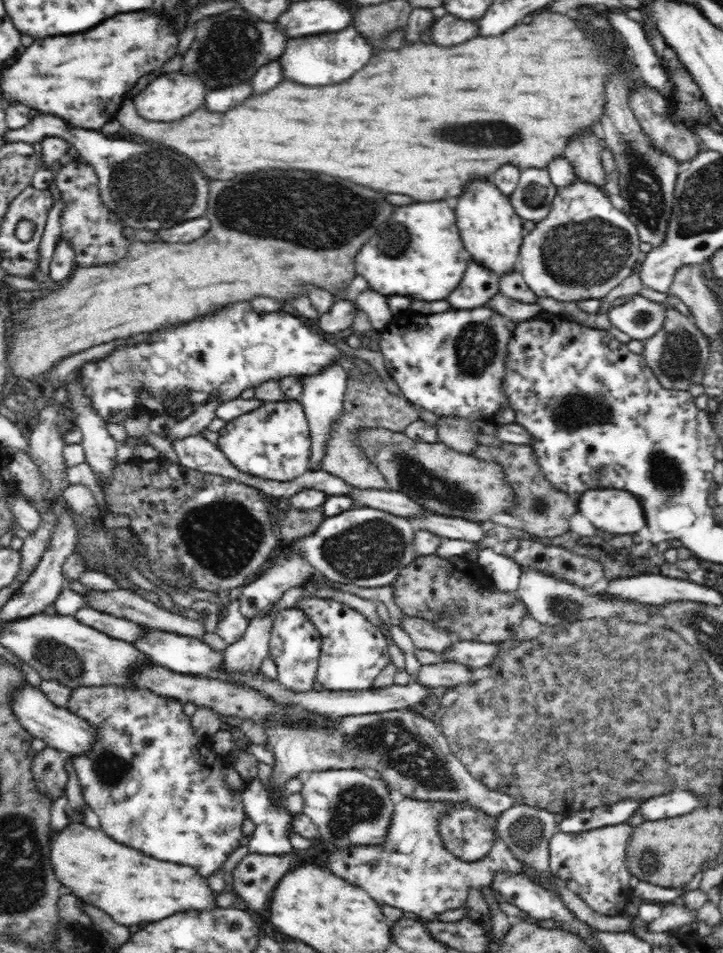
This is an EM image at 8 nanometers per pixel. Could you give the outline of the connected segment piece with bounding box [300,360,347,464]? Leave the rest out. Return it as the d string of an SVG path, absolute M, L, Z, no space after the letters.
M337 360L332 362L332 364L328 364L326 369L320 370L320 373L304 377L300 402L304 406L303 409L310 425L312 464L321 464L322 458L324 458L326 440L330 438L330 435L328 435L330 426L342 414L342 398L344 398L346 382L347 373L342 369L342 365Z

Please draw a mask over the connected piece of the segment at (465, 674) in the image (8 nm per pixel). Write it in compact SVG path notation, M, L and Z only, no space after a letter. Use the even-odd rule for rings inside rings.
M440 662L427 664L420 666L412 681L428 688L438 688L438 686L457 688L459 685L462 687L474 682L473 671L464 663Z

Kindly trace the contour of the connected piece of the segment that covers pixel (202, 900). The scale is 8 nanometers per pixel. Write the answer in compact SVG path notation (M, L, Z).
M97 825L70 826L72 830L50 832L52 866L56 866L56 874L60 874L60 884L88 904L110 914L118 924L132 926L140 922L156 922L178 912L210 910L216 906L214 892L191 866L148 858L139 850L114 842Z

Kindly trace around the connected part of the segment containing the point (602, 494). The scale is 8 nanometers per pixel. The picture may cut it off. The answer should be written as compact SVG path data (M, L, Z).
M590 488L580 498L580 514L606 537L644 534L646 518L640 502L625 490Z

